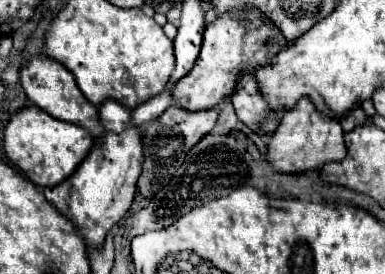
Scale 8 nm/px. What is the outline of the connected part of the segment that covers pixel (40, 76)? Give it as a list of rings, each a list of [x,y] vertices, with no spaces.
[[[34,56],[30,58],[22,68],[20,68],[20,86],[24,88],[26,96],[30,102],[34,102],[36,106],[40,106],[42,110],[46,110],[48,114],[52,114],[54,118],[66,120],[66,122],[74,122],[80,124],[82,128],[90,130],[90,134],[94,138],[100,138],[104,134],[104,128],[98,122],[98,110],[94,104],[90,104],[84,94],[78,90],[74,76],[54,58],[46,58],[46,56]]]

